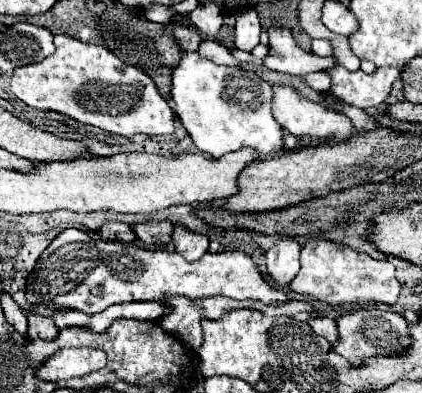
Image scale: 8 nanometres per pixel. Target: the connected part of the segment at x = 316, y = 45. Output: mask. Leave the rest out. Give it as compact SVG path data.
M314 39L311 43L311 51L318 56L332 56L332 44L326 39Z

